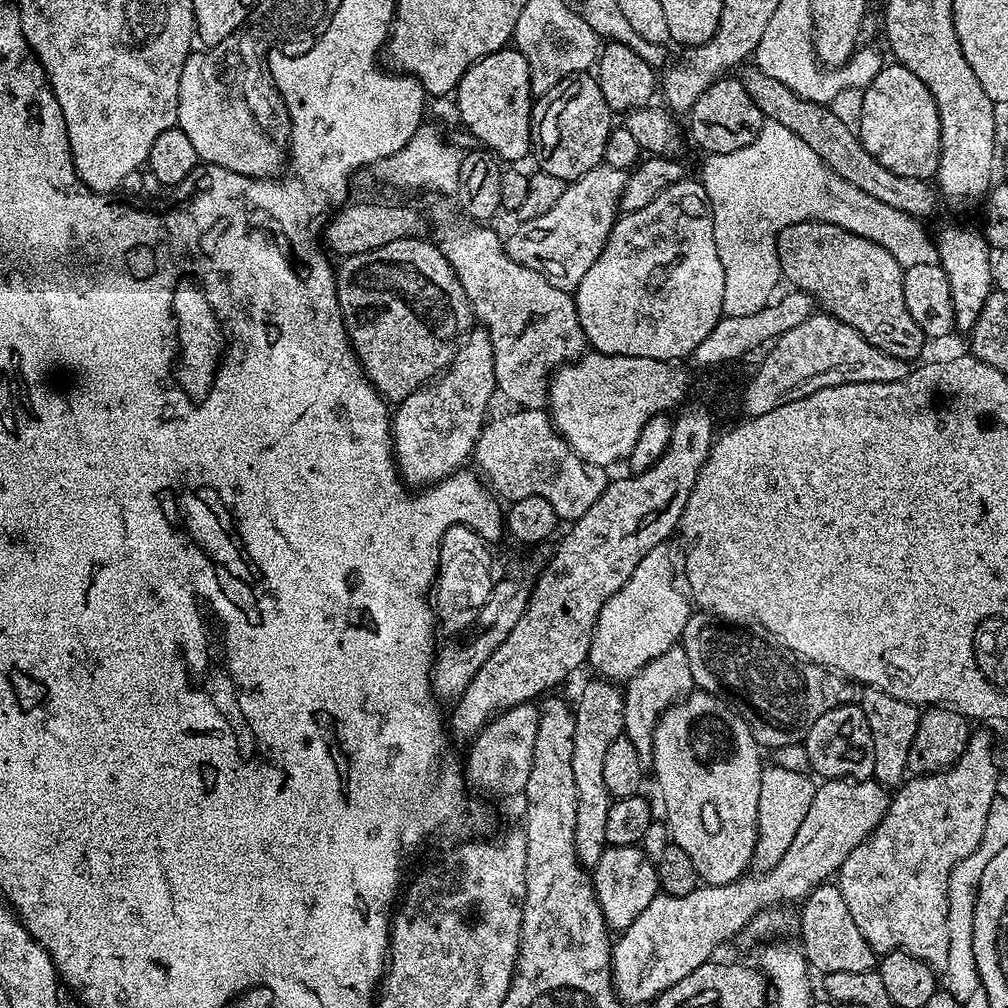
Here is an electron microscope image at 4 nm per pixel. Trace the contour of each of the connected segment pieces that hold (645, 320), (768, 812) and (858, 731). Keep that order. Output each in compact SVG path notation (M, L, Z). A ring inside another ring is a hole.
M681 178L677 184L671 184L669 188L662 189L650 202L650 206L642 206L642 210L623 213L612 228L602 254L598 254L598 262L594 262L590 270L586 270L586 278L582 278L582 282L578 282L578 286L574 289L576 313L584 331L584 339L595 351L607 356L633 356L680 362L683 356L684 359L691 357L698 342L702 342L702 338L706 338L706 334L710 334L710 330L714 330L714 326L724 316L726 278L722 274L722 262L718 258L718 246L714 242L714 218L710 198L699 179L688 179Z
M768 768L760 773L760 793L758 794L758 814L756 815L755 835L760 841L754 844L754 856L757 861L765 860L768 866L777 864L780 855L790 846L802 818L812 801L814 784L811 784L800 772L792 768Z
M859 703L834 706L810 726L802 741L808 764L824 780L866 780L874 770L874 738L866 722L866 714Z

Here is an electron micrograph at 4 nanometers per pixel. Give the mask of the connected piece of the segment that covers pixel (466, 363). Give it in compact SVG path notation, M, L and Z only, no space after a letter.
M483 327L471 329L468 337L459 341L452 363L442 375L425 384L417 392L399 401L390 420L392 450L398 475L405 485L431 486L457 471L464 459L476 447L480 430L486 423L484 411L497 395L492 343Z

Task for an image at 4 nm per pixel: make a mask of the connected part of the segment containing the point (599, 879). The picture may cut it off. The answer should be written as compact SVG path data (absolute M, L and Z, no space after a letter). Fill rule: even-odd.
M640 846L605 847L590 876L592 889L600 903L604 920L612 930L629 928L650 906L650 902L660 892L660 881L656 879L656 865L648 859Z

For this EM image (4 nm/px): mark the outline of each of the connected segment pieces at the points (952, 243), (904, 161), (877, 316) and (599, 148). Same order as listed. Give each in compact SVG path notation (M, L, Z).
M944 228L940 236L935 237L936 249L940 255L939 264L946 270L946 278L950 280L950 299L954 301L955 331L971 333L972 327L982 314L982 306L986 306L986 298L994 290L992 283L992 252L983 233L972 228Z
M889 62L881 67L861 96L864 97L860 100L858 135L862 146L886 170L902 178L931 181L938 170L940 123L938 106L930 90L906 66Z
M803 220L794 226L786 226L776 239L776 253L780 263L780 275L788 280L793 289L811 296L817 305L820 304L825 313L850 325L858 334L886 354L905 362L916 362L924 352L926 337L924 332L910 318L910 310L906 310L906 298L902 298L902 278L904 269L899 262L878 242L870 242L850 230L837 224L826 224L823 220Z
M577 74L559 92L560 97L549 106L548 113L538 120L538 168L546 174L554 174L554 178L571 182L582 178L586 170L594 170L602 163L606 138L610 138L614 127L614 113L606 98L602 98L600 81L595 75Z

